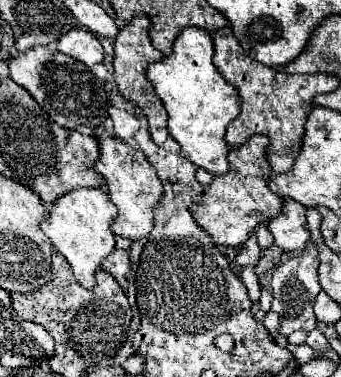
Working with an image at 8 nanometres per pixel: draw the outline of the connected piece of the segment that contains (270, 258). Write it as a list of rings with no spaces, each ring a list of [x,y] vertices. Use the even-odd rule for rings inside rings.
[[[274,244],[272,248],[268,248],[266,252],[262,252],[262,258],[260,258],[260,262],[256,264],[256,268],[254,268],[258,280],[262,280],[270,268],[276,268],[276,266],[278,266],[280,256],[282,256],[282,248],[276,246],[276,244]]]

